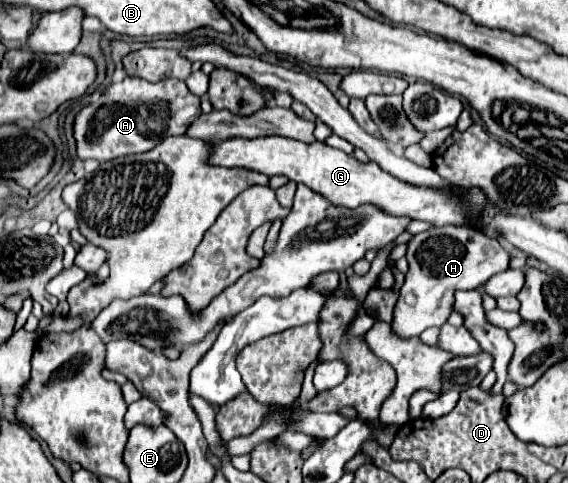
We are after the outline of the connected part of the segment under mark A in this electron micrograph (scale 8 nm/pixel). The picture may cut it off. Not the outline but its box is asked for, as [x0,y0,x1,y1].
[73,76,201,162]

